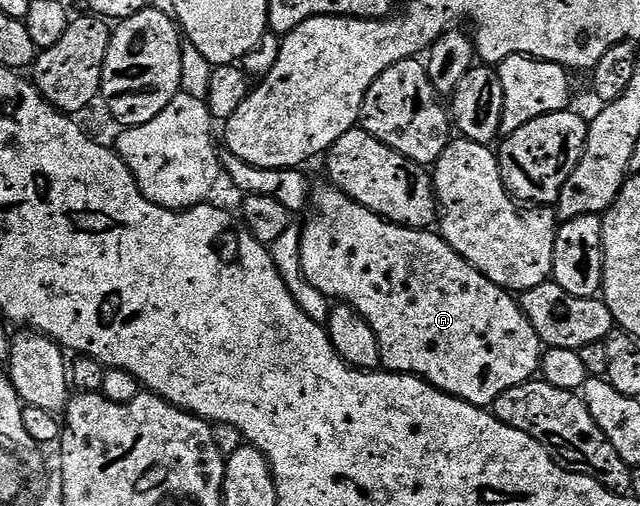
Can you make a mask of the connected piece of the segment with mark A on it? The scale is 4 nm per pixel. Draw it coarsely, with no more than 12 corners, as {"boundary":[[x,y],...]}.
{"boundary":[[313,187],[302,274],[475,408],[539,373],[513,293]]}

